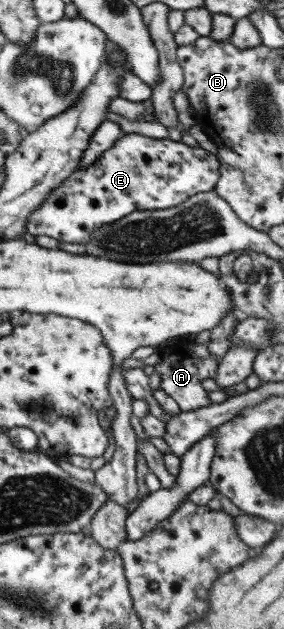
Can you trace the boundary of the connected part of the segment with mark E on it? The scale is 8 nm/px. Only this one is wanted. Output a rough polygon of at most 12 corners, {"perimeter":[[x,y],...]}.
{"perimeter":[[124,133],[27,216],[87,244],[132,212],[214,190],[217,156]]}

